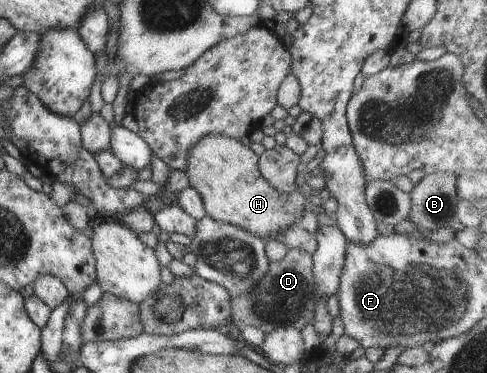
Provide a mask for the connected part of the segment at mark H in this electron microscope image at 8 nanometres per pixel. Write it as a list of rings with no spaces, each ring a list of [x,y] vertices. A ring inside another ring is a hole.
[[[221,134],[207,135],[191,147],[185,175],[189,177],[189,187],[201,195],[207,216],[243,227],[263,240],[282,240],[283,233],[303,217],[307,200],[300,189],[289,195],[277,191],[259,173],[258,161],[259,156],[241,140]]]

